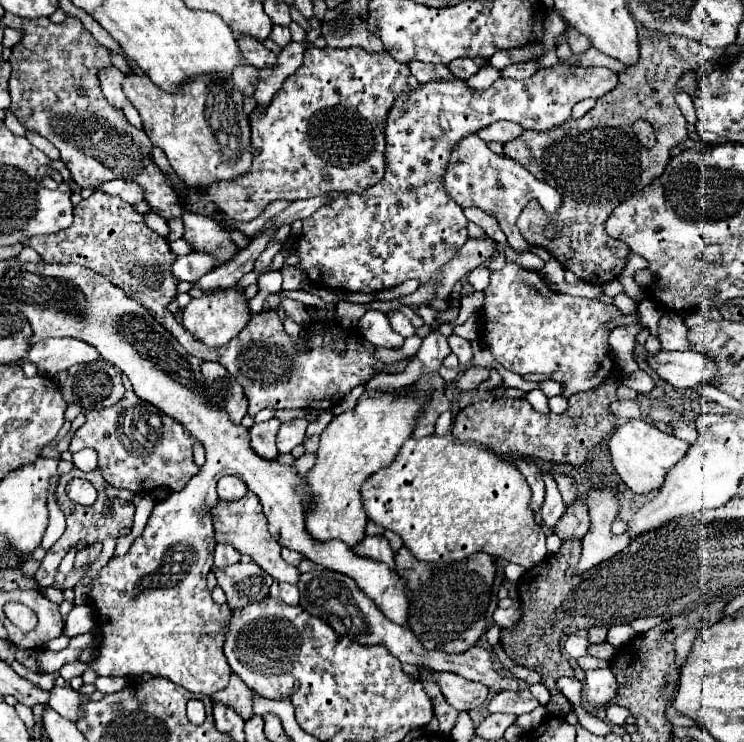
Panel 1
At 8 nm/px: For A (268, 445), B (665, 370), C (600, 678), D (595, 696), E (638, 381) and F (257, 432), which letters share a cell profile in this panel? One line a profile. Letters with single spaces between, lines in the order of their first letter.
A F
B
C D
E

